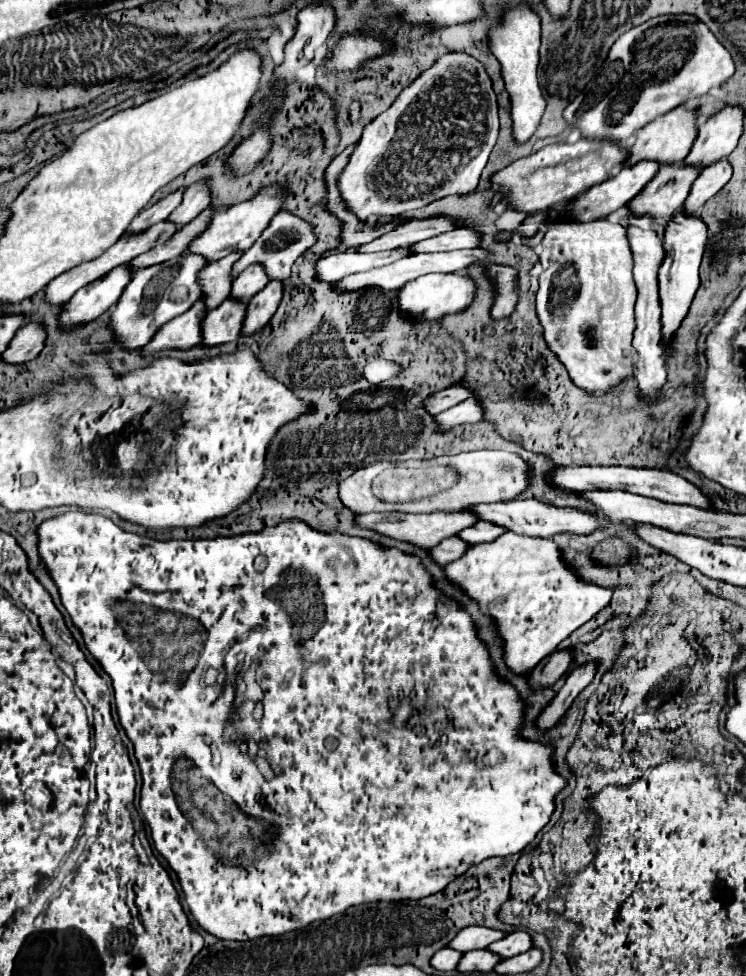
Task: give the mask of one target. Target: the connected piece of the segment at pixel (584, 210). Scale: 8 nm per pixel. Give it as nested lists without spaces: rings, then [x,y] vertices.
[[[640,160],[636,162],[634,166],[624,166],[618,176],[602,182],[602,184],[596,184],[594,188],[590,188],[586,194],[580,194],[576,196],[576,200],[572,200],[572,204],[568,204],[564,208],[564,214],[570,214],[574,220],[578,222],[590,222],[590,220],[596,220],[596,218],[602,218],[602,216],[608,216],[612,214],[616,208],[620,206],[626,206],[632,198],[638,196],[638,192],[644,190],[644,184],[648,184],[648,180],[652,180],[652,176],[656,176],[660,164],[656,164],[654,160]]]

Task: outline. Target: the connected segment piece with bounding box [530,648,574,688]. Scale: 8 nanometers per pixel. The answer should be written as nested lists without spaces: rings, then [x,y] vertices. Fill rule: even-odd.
[[[566,648],[566,650],[560,650],[560,652],[552,652],[544,660],[540,660],[540,664],[530,674],[530,684],[534,688],[554,684],[570,668],[572,654],[574,654],[574,650]]]

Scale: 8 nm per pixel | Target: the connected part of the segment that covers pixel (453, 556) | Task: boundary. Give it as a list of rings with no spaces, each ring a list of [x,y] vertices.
[[[450,536],[450,538],[442,540],[438,546],[434,546],[434,548],[430,550],[430,554],[432,554],[432,558],[434,558],[440,566],[446,566],[446,564],[450,564],[452,560],[458,560],[460,556],[464,556],[466,548],[470,548],[468,542],[460,540],[458,536]]]

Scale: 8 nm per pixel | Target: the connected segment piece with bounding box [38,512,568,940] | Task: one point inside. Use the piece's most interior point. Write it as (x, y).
(377, 628)

